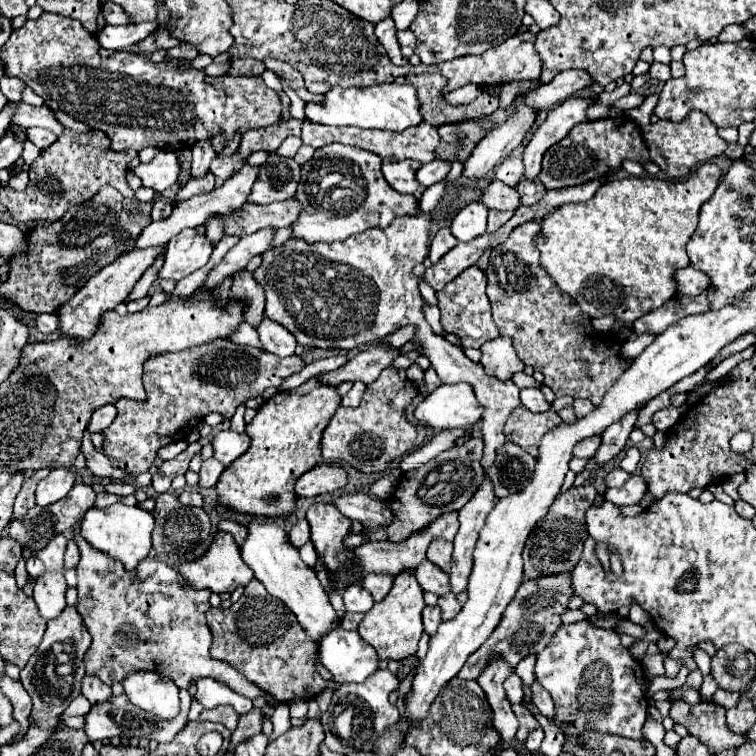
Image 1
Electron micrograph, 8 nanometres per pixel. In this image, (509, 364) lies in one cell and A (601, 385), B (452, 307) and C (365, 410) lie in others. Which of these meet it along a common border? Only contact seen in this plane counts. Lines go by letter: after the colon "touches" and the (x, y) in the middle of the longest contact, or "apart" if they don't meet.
A: touches (514, 349)
B: touches (490, 340)
C: apart

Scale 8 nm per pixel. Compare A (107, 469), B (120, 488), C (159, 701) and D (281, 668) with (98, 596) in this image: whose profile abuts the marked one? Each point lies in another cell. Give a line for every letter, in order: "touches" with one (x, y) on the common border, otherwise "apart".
A: apart
B: apart
C: touches (156, 674)
D: touches (225, 660)

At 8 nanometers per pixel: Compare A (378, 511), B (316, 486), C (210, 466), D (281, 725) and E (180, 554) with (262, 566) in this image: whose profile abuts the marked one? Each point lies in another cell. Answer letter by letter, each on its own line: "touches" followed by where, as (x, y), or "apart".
A: apart
B: apart
C: apart
D: apart
E: apart

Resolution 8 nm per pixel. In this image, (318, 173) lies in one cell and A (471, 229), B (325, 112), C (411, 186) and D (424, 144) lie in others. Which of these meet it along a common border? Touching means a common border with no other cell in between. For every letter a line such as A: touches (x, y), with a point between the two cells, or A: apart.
A: apart
B: apart
C: touches (392, 186)
D: touches (371, 152)

